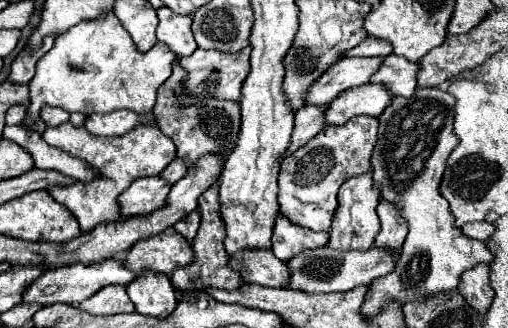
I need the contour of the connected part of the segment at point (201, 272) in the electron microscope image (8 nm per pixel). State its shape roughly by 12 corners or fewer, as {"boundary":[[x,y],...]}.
{"boundary":[[219,178],[199,196],[193,262],[171,274],[179,292],[237,290],[219,204]]}

